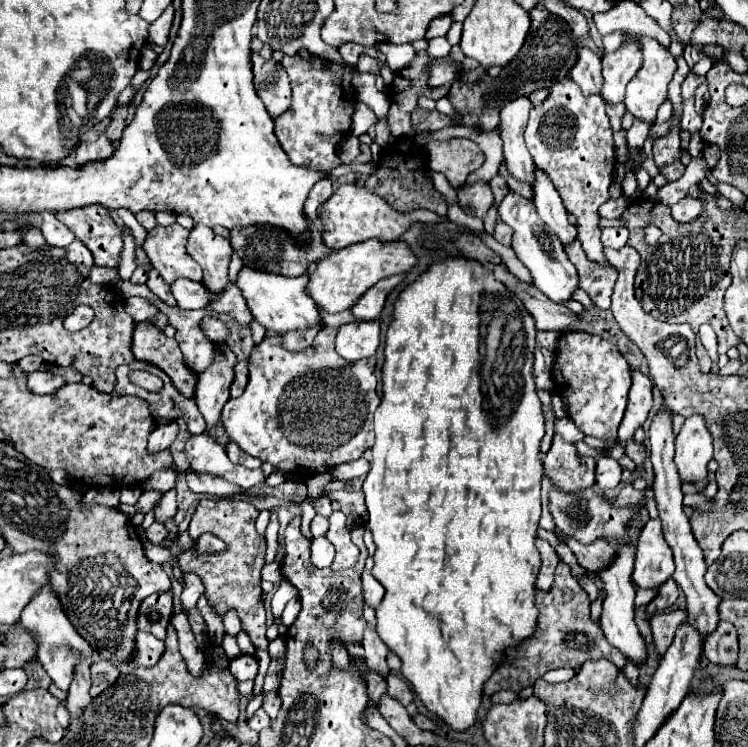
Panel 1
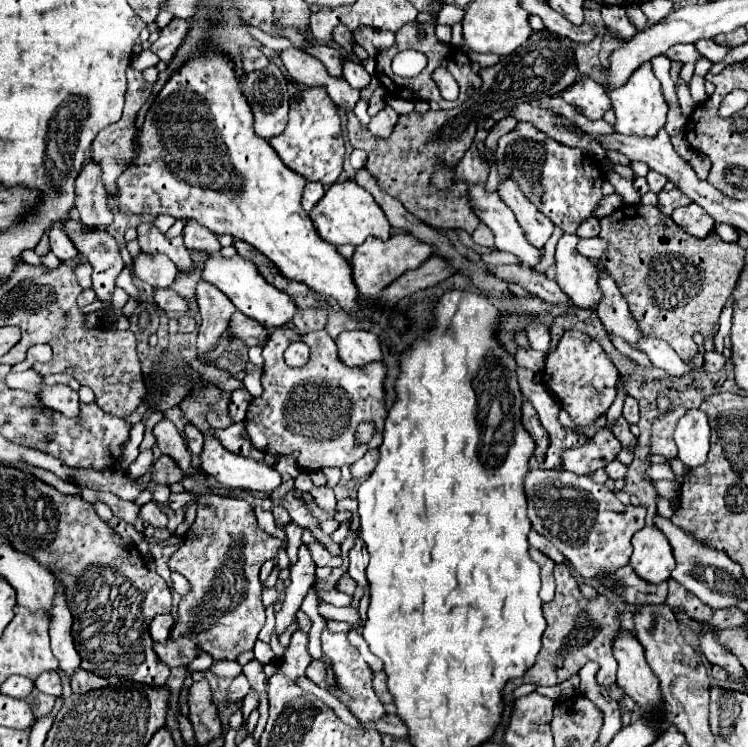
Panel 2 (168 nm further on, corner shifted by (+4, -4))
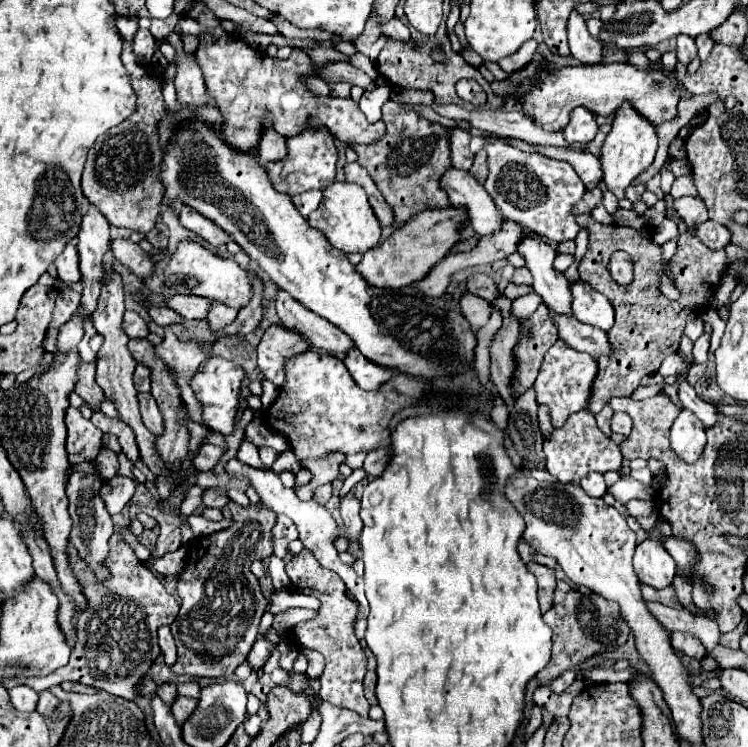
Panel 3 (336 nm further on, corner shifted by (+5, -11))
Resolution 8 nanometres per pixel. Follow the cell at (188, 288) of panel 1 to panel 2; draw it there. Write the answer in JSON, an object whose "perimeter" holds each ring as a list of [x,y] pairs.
{"perimeter":[[[143,252],[137,258],[133,258],[133,270],[139,280],[151,284],[153,288],[157,288],[157,286],[171,288],[171,284],[175,280],[173,274],[177,274],[175,264],[167,256],[163,256],[163,254],[149,256]]]}

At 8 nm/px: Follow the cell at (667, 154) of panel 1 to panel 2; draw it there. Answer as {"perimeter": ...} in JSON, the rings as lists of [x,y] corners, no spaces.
{"perimeter":[[[649,170],[649,174],[647,174],[647,182],[649,182],[651,192],[655,192],[655,194],[657,194],[657,192],[667,184],[667,178],[665,178],[663,174],[655,172],[655,170]]]}

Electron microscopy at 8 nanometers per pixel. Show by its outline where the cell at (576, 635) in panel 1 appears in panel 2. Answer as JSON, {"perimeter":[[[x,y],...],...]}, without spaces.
{"perimeter":[[[567,564],[555,566],[555,582],[557,582],[555,598],[549,604],[543,604],[543,616],[547,620],[547,628],[543,632],[543,648],[541,648],[535,664],[525,672],[525,676],[509,680],[505,684],[505,688],[503,688],[505,698],[523,682],[543,684],[543,686],[553,686],[553,684],[565,682],[567,678],[577,674],[589,660],[593,660],[601,666],[597,672],[597,682],[601,686],[609,688],[615,684],[617,662],[611,654],[611,644],[619,630],[619,614],[615,610],[615,604],[605,596],[587,600],[579,592],[579,586]]]}

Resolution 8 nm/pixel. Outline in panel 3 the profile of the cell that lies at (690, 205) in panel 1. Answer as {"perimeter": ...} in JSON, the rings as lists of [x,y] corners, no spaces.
{"perimeter":[[[708,219],[706,223],[696,225],[696,237],[710,249],[724,249],[730,243],[732,233],[722,223]]]}

